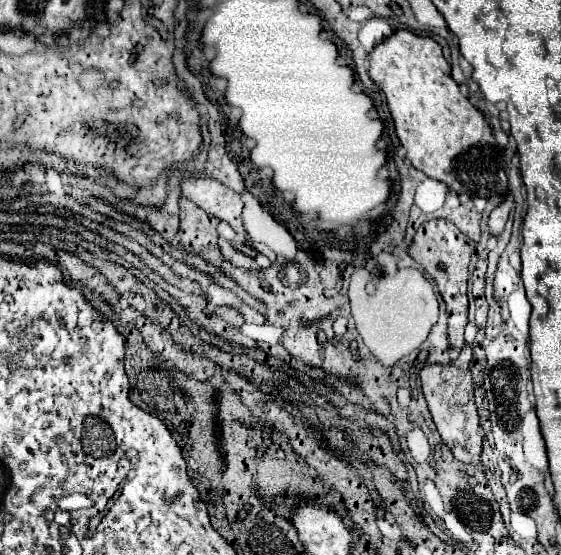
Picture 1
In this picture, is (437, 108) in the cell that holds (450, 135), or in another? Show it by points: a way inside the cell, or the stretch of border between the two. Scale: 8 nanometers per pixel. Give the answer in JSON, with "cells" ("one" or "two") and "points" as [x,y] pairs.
{"cells":"one","points":[[443,122]]}

